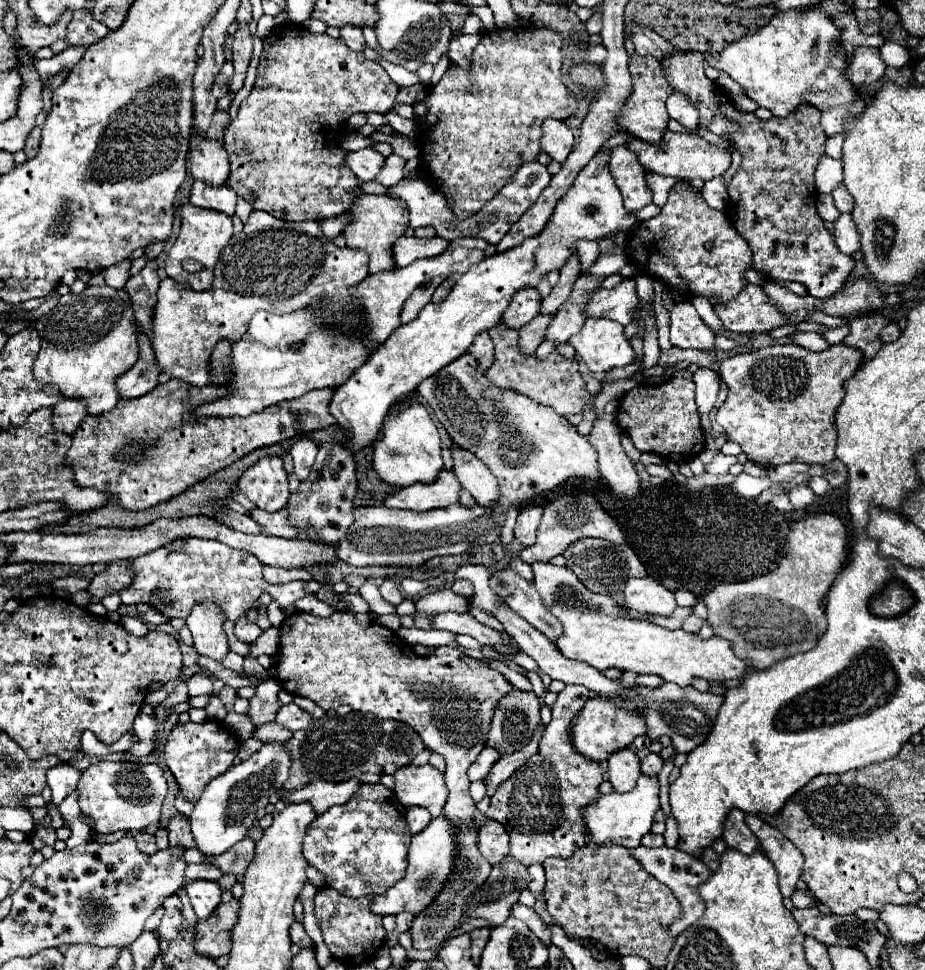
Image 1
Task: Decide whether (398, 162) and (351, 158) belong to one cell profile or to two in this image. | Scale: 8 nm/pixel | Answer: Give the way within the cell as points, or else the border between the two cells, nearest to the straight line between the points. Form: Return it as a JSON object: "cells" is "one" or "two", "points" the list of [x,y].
{"cells":"two","points":[[376,180],[376,177],[381,173],[382,167],[384,167],[387,158]]}

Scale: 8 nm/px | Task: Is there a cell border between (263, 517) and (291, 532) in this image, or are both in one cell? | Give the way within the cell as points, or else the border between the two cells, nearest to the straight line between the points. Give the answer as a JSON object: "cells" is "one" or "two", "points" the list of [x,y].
{"cells":"one","points":[[276,530]]}

